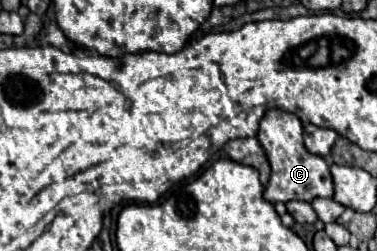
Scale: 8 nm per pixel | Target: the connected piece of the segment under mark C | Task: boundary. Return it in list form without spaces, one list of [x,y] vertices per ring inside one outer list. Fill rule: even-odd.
[[[277,108],[269,110],[261,120],[257,140],[263,146],[267,160],[271,164],[271,178],[263,192],[263,198],[267,202],[289,202],[289,200],[311,202],[315,198],[333,196],[333,178],[329,166],[321,156],[313,156],[307,152],[303,144],[303,126],[295,114]]]

